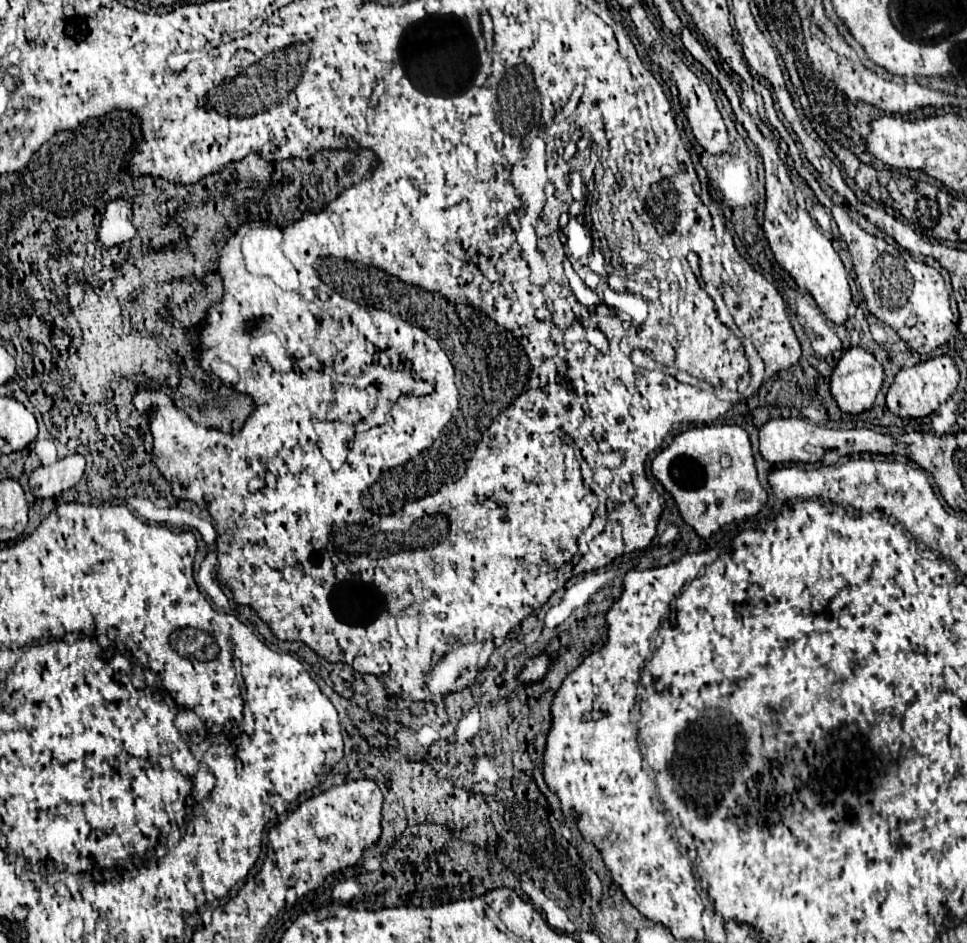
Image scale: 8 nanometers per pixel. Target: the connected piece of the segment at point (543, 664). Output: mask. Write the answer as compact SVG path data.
M542 654L542 656L536 656L532 660L528 660L528 664L524 666L522 674L520 674L520 680L526 684L526 682L538 682L544 678L546 670L552 666L552 658Z

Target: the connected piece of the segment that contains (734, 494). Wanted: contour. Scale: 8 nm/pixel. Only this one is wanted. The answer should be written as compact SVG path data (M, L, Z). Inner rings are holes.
M730 424L702 426L702 428L690 428L686 432L680 432L668 448L656 454L656 458L652 460L652 474L666 488L666 492L672 494L680 516L688 526L696 530L700 538L710 538L724 524L742 520L746 516L754 516L756 512L760 512L760 508L766 504L768 498L766 490L758 482L748 434L740 426L730 426Z

